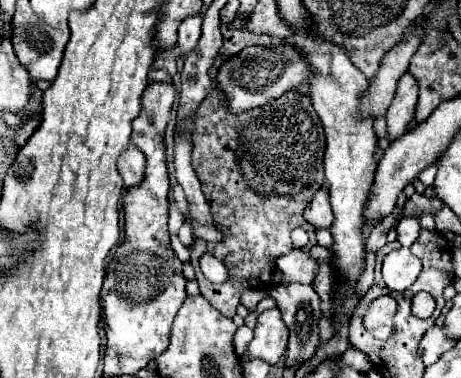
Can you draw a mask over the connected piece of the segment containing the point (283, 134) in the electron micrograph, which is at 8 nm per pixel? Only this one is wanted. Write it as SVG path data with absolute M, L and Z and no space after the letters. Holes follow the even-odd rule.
M214 88L196 112L192 144L192 164L212 208L214 224L224 232L224 240L212 244L194 236L194 244L188 248L190 262L196 270L200 292L216 310L234 318L244 290L266 292L266 288L274 286L276 260L294 250L290 238L294 228L300 226L308 232L308 244L300 250L308 252L316 246L316 232L312 224L306 224L302 212L324 182L324 128L306 92L292 90L262 108L232 116L224 108L224 94ZM206 252L228 266L230 280L212 284L204 278L198 260Z

